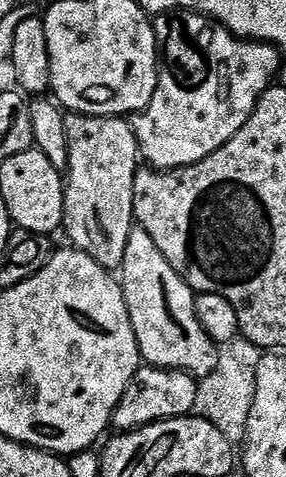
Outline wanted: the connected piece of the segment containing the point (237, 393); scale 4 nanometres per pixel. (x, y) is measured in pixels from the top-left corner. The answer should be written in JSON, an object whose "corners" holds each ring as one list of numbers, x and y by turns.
{"corners":[[240,335,218,346,215,369,198,382,192,412,215,425,219,433,234,447,244,444,251,408,255,401,258,367,263,351]]}

